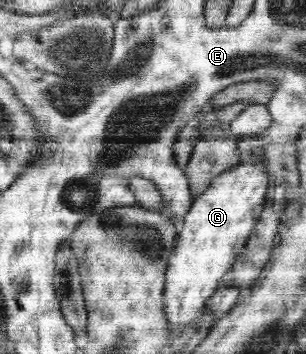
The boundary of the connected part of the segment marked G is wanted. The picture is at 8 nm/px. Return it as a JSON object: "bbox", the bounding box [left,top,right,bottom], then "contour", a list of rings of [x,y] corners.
{"bbox":[165,161,269,330],"contour":[[[261,161],[239,163],[216,176],[211,184],[192,201],[189,212],[179,221],[179,231],[175,248],[168,259],[165,269],[165,317],[169,321],[169,330],[181,324],[191,324],[198,310],[205,308],[211,296],[219,290],[221,279],[233,268],[241,250],[246,246],[251,232],[255,229],[261,216],[265,196],[267,196],[269,175]]]}

